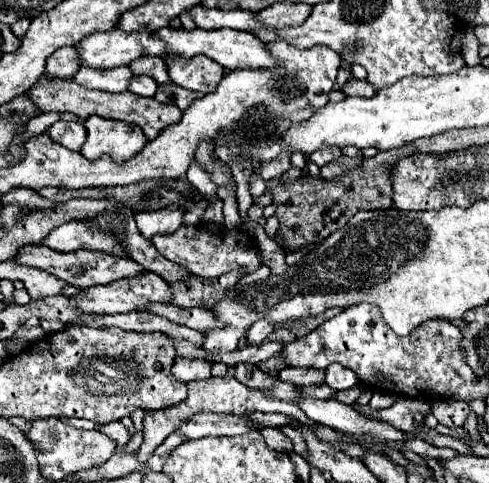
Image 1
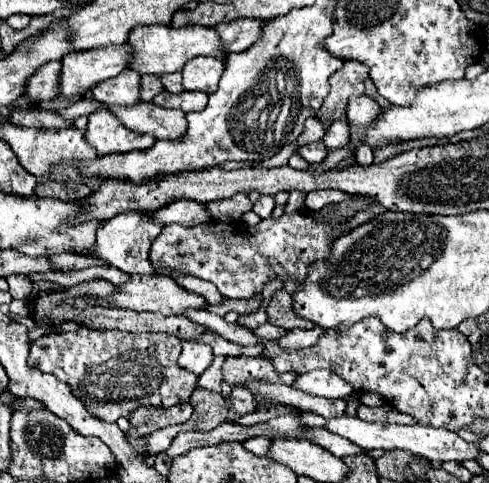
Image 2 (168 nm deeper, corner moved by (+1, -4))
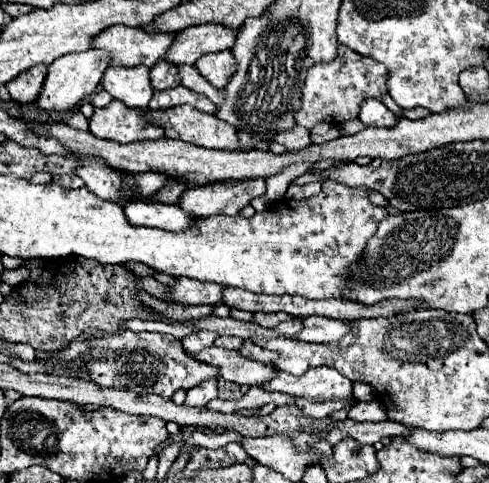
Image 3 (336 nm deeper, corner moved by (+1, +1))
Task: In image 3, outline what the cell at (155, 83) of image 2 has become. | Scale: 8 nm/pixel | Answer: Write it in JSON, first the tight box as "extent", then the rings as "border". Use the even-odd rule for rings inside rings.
{"extent":[150,61,180,91],"border":[[[168,61],[158,63],[158,67],[152,67],[150,73],[152,73],[152,87],[156,91],[166,91],[170,87],[178,87],[180,85],[178,69],[176,69],[176,65],[172,65]]]}

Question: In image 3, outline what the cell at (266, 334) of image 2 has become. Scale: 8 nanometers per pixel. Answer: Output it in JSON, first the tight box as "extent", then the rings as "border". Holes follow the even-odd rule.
{"extent":[274,317,302,337],"border":[[[292,317],[292,319],[284,321],[284,323],[280,323],[278,327],[274,327],[274,331],[278,331],[284,337],[294,337],[294,335],[298,335],[302,331],[302,319]]]}

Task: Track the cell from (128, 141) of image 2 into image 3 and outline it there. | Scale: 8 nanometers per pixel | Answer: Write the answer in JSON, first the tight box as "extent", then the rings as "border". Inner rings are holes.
{"extent":[90,101,162,143],"border":[[[112,101],[104,109],[96,109],[90,119],[90,131],[98,139],[112,139],[118,143],[134,143],[144,139],[160,139],[162,127],[146,119],[142,109],[130,109],[122,101]]]}

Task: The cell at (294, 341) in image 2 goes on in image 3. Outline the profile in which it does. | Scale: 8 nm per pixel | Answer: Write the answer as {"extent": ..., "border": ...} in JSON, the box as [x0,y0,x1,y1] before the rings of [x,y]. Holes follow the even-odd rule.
{"extent":[296,315,350,343],"border":[[[314,315],[314,317],[304,319],[304,329],[302,333],[296,335],[296,339],[310,341],[310,343],[332,343],[332,341],[342,339],[346,331],[350,331],[350,323]]]}

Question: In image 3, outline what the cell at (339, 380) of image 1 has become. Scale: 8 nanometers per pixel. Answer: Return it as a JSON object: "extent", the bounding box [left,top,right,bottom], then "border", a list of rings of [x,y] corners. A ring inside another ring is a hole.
{"extent":[266,367,352,401],"border":[[[314,367],[300,377],[278,371],[276,379],[270,379],[266,391],[278,391],[292,397],[304,397],[308,401],[338,401],[352,397],[352,381],[330,367]]]}

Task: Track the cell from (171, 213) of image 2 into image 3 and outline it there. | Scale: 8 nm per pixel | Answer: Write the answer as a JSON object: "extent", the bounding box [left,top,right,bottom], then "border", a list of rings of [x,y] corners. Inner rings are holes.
{"extent":[178,179,264,217],"border":[[[264,179],[224,181],[186,189],[178,205],[194,217],[210,217],[218,213],[238,215],[254,197],[260,197],[264,193]]]}

